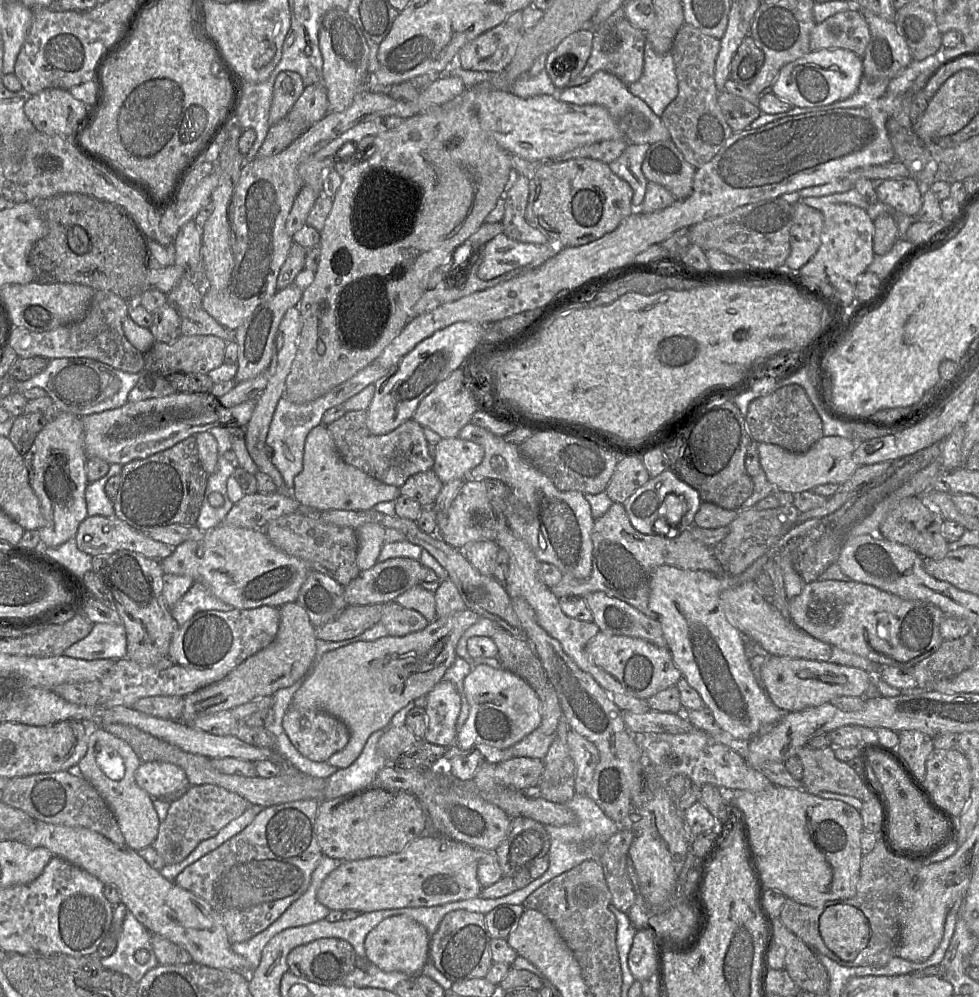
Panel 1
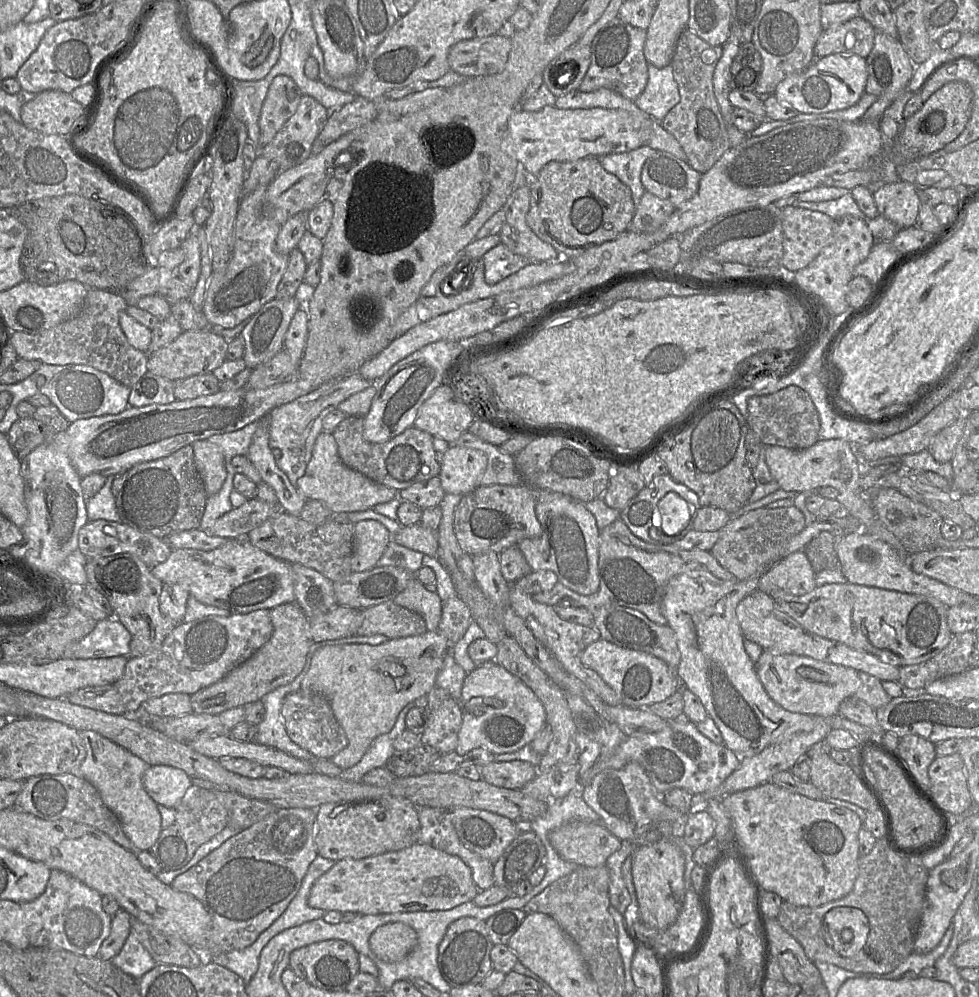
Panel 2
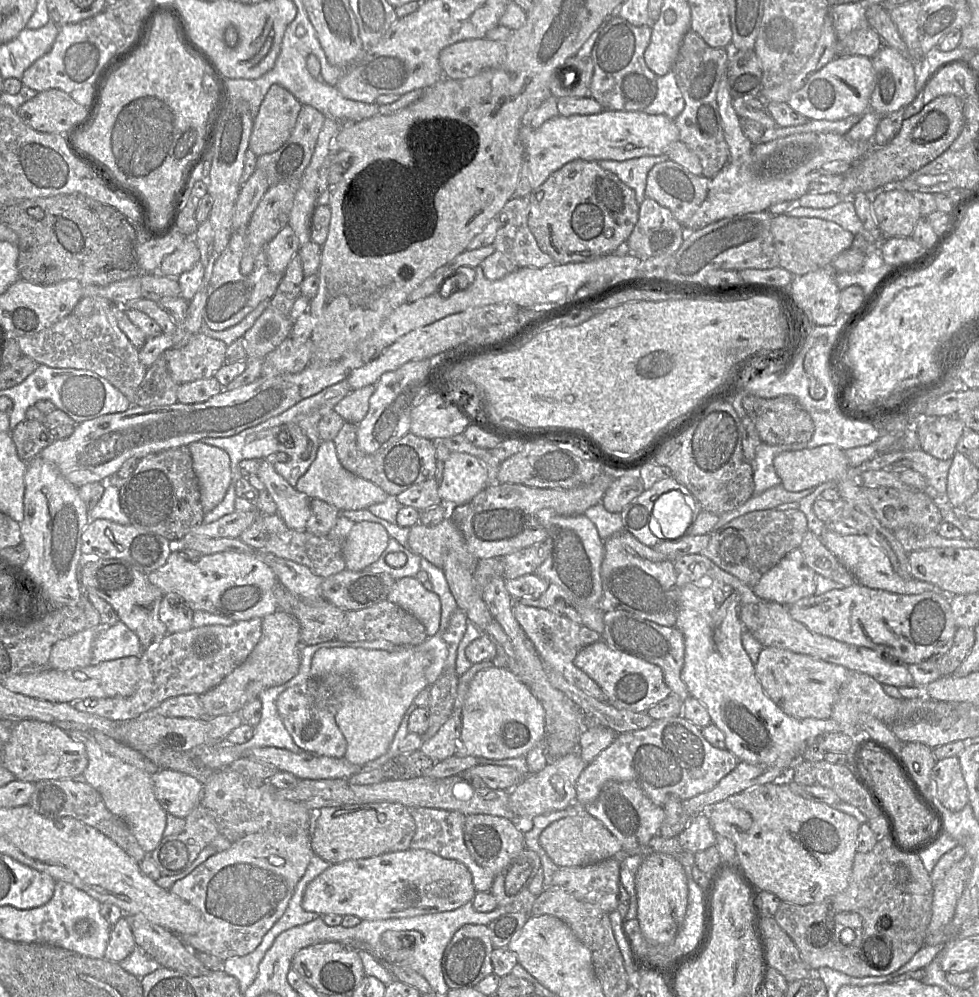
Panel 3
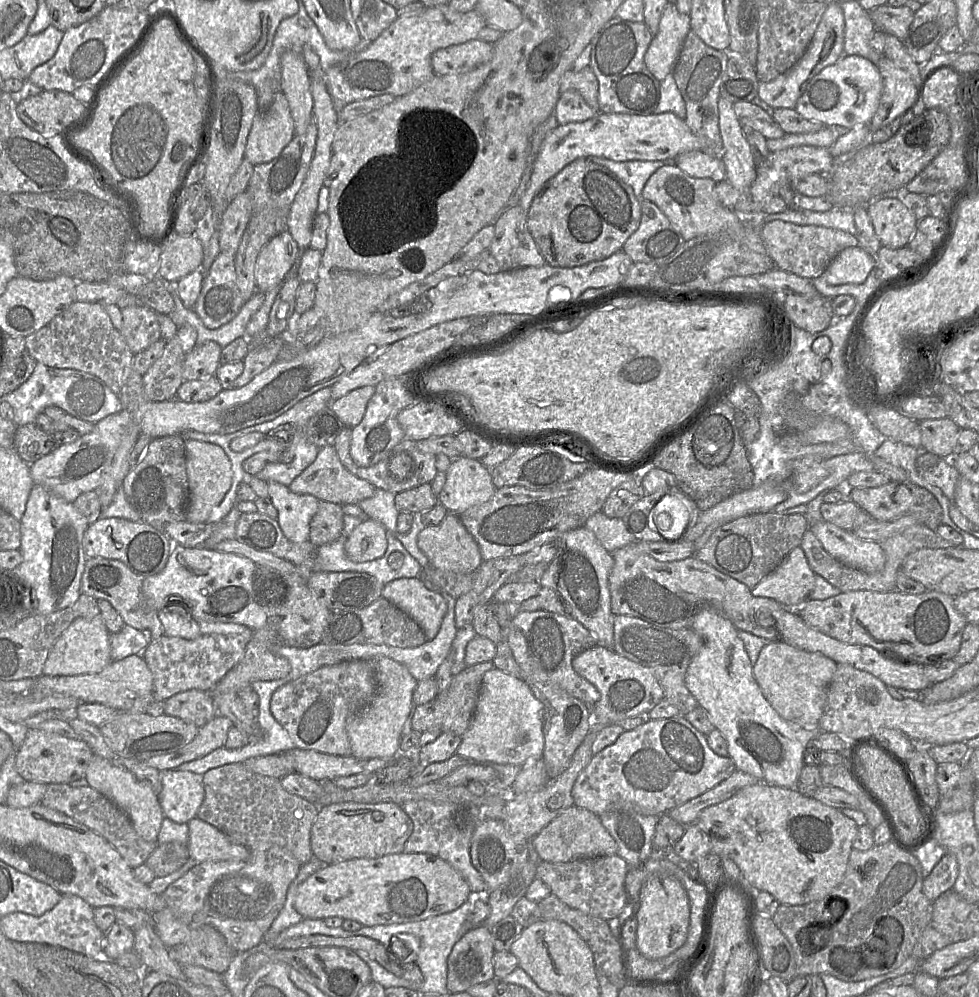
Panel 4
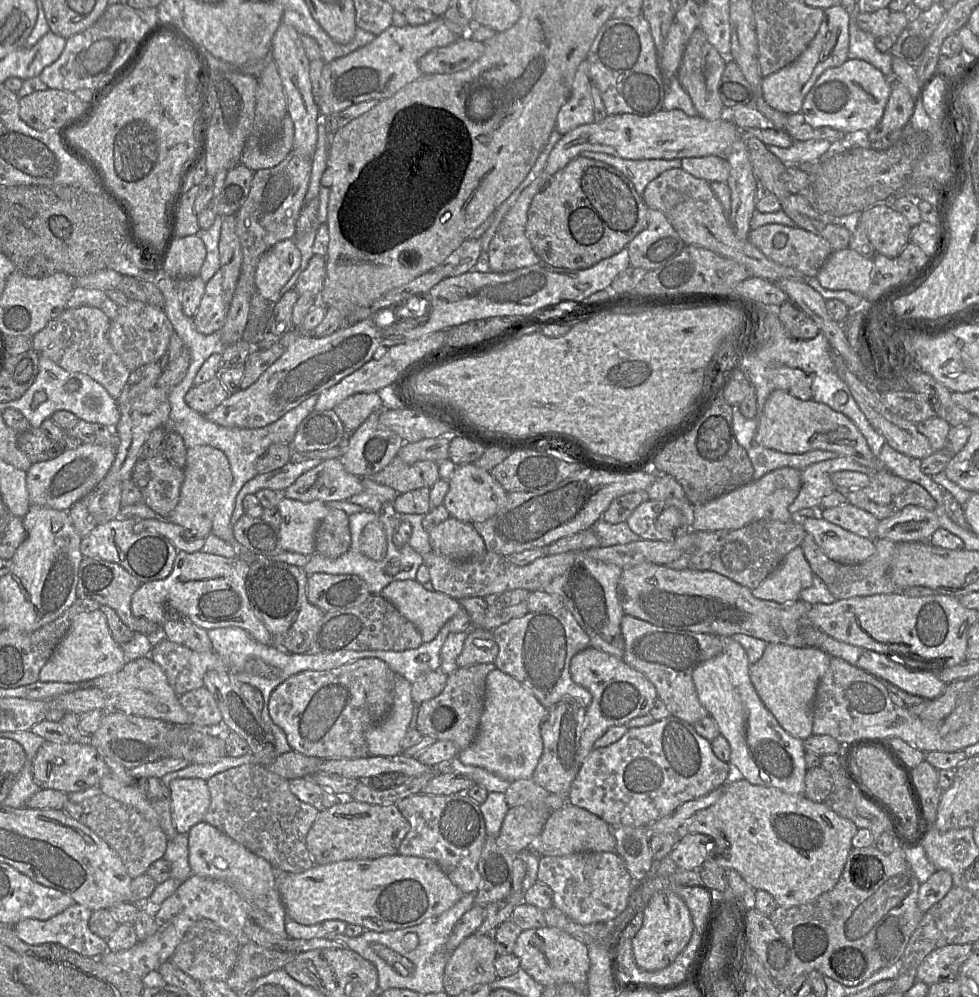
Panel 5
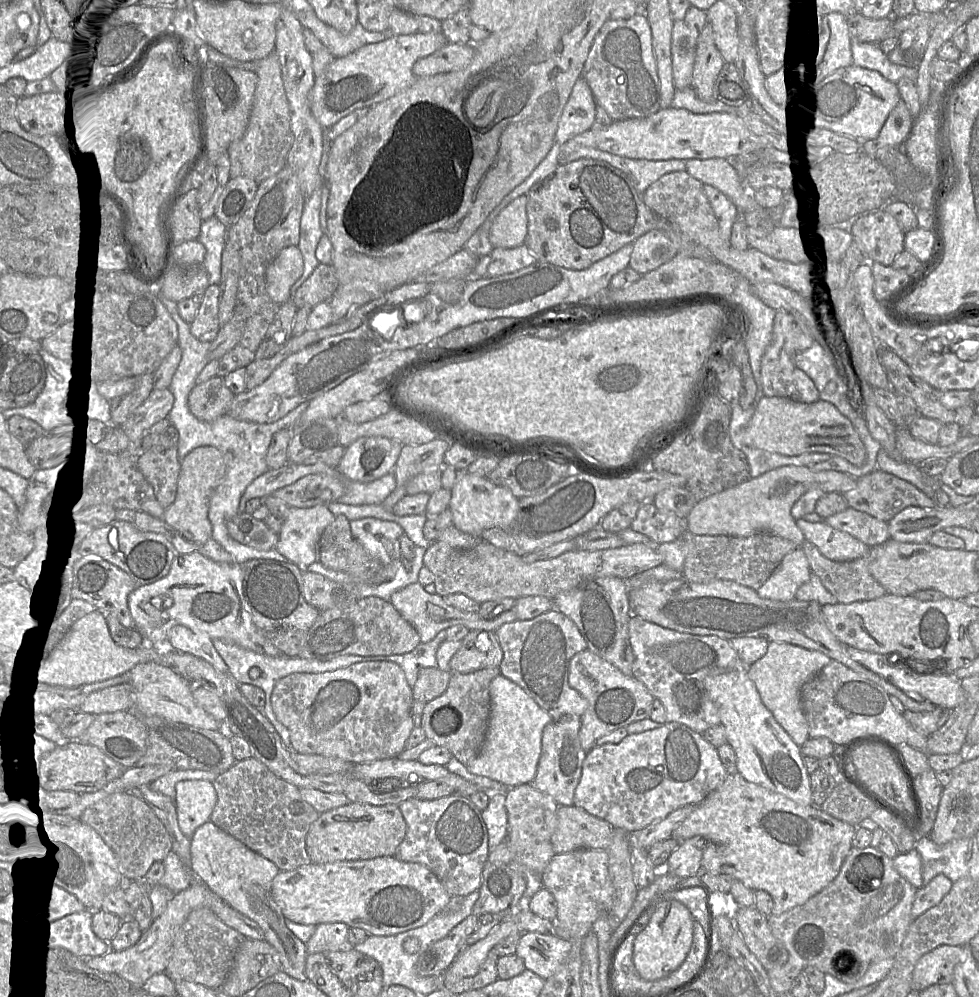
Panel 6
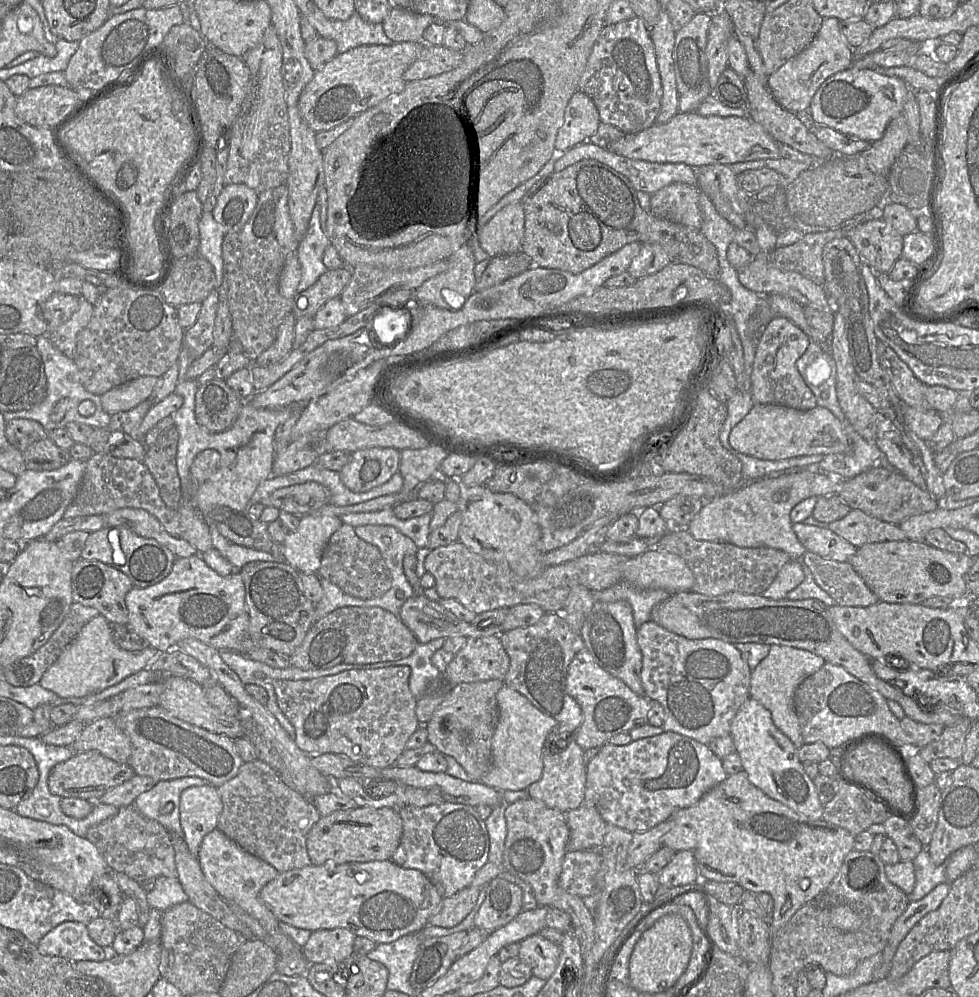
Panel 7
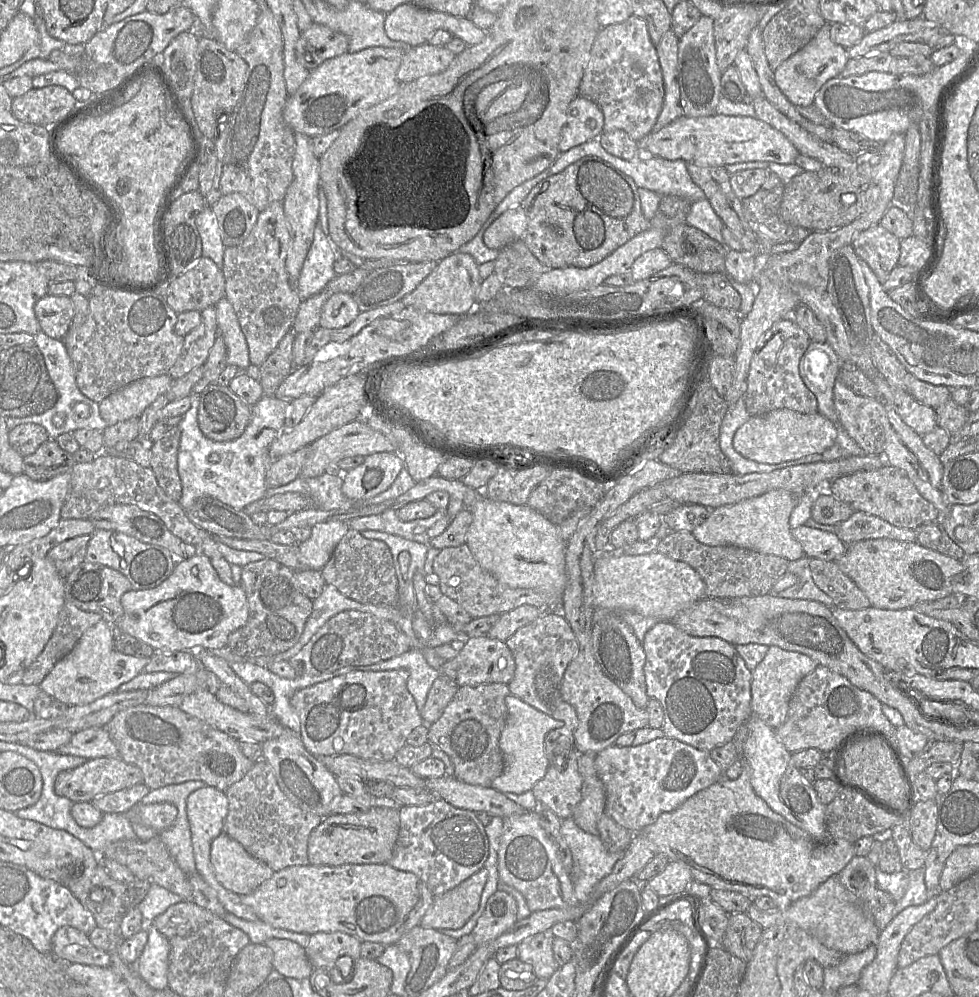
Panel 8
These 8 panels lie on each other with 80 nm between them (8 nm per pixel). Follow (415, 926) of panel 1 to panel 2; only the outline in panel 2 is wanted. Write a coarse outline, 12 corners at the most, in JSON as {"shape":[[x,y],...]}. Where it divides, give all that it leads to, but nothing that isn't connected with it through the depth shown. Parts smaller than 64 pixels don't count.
{"shape":[[400,922],[379,926],[369,946],[382,961],[405,958],[417,933]]}

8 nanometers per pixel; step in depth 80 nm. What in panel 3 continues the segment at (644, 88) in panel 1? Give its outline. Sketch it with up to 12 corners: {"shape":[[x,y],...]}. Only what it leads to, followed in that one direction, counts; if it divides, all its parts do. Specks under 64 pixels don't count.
{"shape":[[673,71],[657,77],[646,114],[675,119],[685,107]]}

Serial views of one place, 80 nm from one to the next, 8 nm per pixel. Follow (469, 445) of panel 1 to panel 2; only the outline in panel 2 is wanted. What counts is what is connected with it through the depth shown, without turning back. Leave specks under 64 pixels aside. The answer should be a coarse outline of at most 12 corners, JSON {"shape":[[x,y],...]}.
{"shape":[[450,444],[440,457],[445,493],[481,485],[483,452]]}

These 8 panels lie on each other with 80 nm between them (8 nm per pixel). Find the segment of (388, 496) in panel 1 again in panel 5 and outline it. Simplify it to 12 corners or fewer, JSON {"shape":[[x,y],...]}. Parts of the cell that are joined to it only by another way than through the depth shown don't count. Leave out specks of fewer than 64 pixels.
{"shape":[[340,458],[321,461],[280,494],[303,503],[363,490]]}

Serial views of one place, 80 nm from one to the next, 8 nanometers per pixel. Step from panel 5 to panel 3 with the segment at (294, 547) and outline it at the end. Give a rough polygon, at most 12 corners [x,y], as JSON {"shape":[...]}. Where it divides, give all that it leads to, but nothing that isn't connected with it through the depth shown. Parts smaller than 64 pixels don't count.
{"shape":[[268,459],[257,476],[293,530],[305,531],[310,500],[291,486]]}

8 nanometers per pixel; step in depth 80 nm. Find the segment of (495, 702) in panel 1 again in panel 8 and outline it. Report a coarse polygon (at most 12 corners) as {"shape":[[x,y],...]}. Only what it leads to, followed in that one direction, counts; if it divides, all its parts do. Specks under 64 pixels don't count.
{"shape":[[512,694],[491,788],[531,791],[550,765],[545,737],[563,722]]}

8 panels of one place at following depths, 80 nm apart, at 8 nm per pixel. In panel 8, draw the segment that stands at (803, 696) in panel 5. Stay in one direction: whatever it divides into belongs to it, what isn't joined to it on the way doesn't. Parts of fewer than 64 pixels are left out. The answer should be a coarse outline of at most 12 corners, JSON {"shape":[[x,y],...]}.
{"shape":[[770,646],[752,672],[751,710],[772,729],[798,683],[818,667]]}

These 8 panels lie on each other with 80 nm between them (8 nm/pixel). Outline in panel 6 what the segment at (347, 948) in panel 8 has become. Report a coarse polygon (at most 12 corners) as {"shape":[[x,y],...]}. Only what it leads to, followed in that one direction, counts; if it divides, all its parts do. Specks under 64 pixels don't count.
{"shape":[[316,926],[307,954],[345,950],[349,926]]}

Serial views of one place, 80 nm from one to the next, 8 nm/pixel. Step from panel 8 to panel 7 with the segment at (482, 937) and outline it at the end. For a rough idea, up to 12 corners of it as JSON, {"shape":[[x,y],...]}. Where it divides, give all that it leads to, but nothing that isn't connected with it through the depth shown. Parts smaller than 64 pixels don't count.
{"shape":[[486,885],[474,927],[494,932],[522,911],[522,889]]}

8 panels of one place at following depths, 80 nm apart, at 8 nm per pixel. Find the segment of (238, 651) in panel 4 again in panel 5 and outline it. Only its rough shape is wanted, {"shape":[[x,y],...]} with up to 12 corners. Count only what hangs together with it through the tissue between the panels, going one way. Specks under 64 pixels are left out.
{"shape":[[166,638],[149,655],[178,696],[204,686],[209,670],[228,672],[214,650]]}

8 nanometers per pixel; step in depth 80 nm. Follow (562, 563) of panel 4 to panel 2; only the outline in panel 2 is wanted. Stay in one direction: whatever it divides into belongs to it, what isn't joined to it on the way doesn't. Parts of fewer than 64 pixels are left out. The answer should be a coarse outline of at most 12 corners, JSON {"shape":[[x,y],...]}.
{"shape":[[536,490],[543,531],[518,547],[532,571],[551,570],[596,593],[600,531],[584,504]]}

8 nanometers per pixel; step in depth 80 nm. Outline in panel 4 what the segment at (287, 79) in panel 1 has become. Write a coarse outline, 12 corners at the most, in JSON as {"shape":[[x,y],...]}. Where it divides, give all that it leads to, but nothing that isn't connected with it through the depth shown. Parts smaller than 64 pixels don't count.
{"shape":[[279,91],[255,116],[244,158],[253,165],[280,155],[295,136]]}

